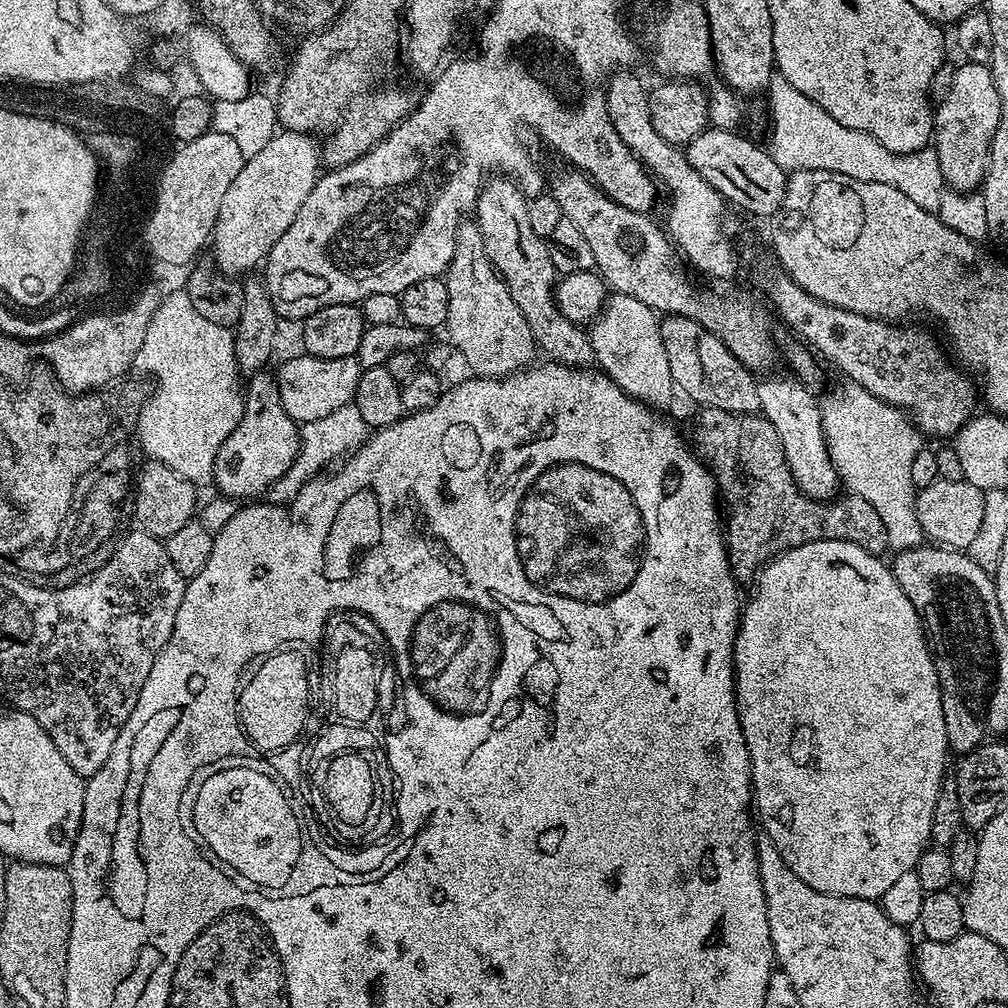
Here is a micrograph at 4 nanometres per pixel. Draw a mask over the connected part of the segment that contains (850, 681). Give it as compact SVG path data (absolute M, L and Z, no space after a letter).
M823 540L822 542L810 542L806 546L792 548L788 552L783 552L768 564L765 564L759 573L758 579L754 585L752 597L747 597L746 603L742 608L740 617L740 628L736 631L736 643L732 645L732 666L736 673L736 709L738 718L742 726L742 734L746 738L746 750L750 754L750 766L752 767L752 799L754 801L754 812L758 817L759 827L778 846L778 854L806 882L806 886L814 886L822 894L831 896L845 896L846 898L862 898L863 900L879 901L880 897L902 878L902 874L913 871L920 855L929 847L930 844L930 822L934 818L934 802L938 802L940 787L944 785L946 773L944 767L948 764L950 749L948 739L946 738L946 718L942 714L942 694L938 686L938 674L932 661L932 653L928 647L928 638L924 635L924 626L920 623L920 615L916 613L916 608L906 598L902 586L898 586L898 578L894 578L891 567L879 556L872 556L862 546L851 544L850 542L838 542L837 540Z

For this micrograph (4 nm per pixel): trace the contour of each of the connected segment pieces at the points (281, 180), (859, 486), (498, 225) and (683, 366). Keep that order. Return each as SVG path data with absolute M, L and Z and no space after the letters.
M277 131L258 154L245 159L238 178L230 182L210 241L211 259L225 276L240 278L251 268L259 269L274 242L294 222L294 214L302 210L302 202L310 198L310 190L314 190L322 172L322 152L312 140L315 139L303 132Z
M844 382L837 392L822 400L820 413L824 436L828 439L828 452L832 455L836 472L842 477L843 487L853 496L866 498L866 502L878 510L882 522L886 522L888 542L893 549L921 547L926 537L920 527L907 528L904 524L896 524L900 504L907 500L909 503L908 471L922 447L922 433L908 413L874 398L862 386L851 382Z
M511 178L489 179L480 190L480 197L476 200L474 209L474 222L482 230L482 236L486 242L486 252L492 265L499 272L500 277L506 282L510 290L510 298L518 302L518 310L526 318L526 322L532 331L532 337L536 339L539 351L544 352L545 357L551 358L557 364L568 364L572 368L582 368L593 363L592 343L588 341L588 332L570 318L566 318L558 310L556 297L554 295L558 283L558 273L554 262L550 258L548 249L549 241L543 236L534 234L530 226L530 210L528 209L529 197L520 190L519 184Z
M669 315L660 321L660 333L662 334L662 346L666 346L666 359L670 361L670 374L672 383L677 389L680 388L696 403L696 406L705 408L717 408L733 412L739 416L747 416L760 412L760 390L757 377L734 354L722 341L710 330L706 330L698 322L688 320L685 316Z

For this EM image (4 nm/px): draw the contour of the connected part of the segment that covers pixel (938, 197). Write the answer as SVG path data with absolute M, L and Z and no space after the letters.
M773 75L766 89L768 112L772 115L772 144L770 151L774 162L791 174L802 170L830 170L834 174L846 174L846 178L858 178L858 182L882 182L902 190L910 202L922 206L922 210L937 213L946 193L942 166L938 162L935 147L929 146L910 154L894 154L886 150L878 138L862 134L862 130L850 130L835 118L830 118L818 102L810 102L806 94L794 90L786 78Z

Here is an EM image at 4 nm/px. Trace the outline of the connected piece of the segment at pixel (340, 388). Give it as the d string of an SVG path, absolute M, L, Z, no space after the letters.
M307 354L299 355L290 357L281 366L280 372L275 373L282 406L297 425L303 426L306 422L314 422L314 418L326 418L326 414L334 414L334 410L355 401L358 378L362 371L355 356L327 360Z

